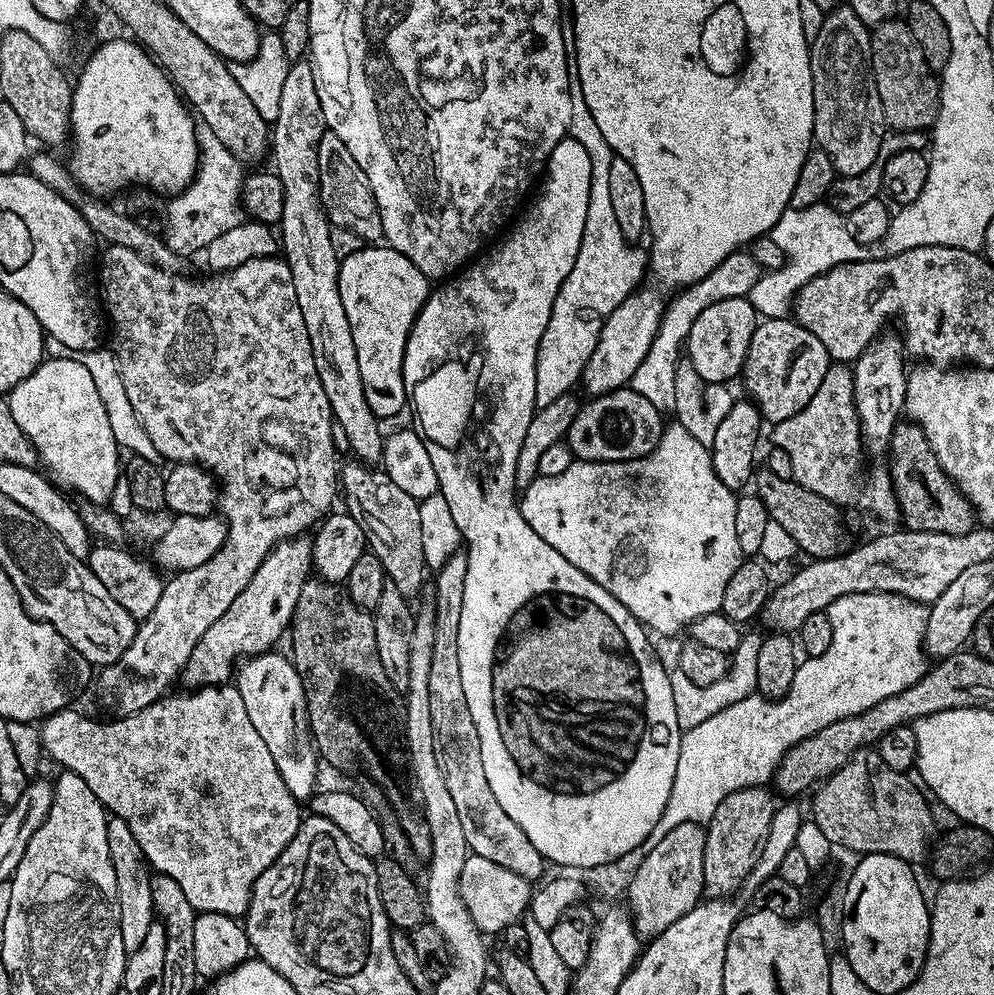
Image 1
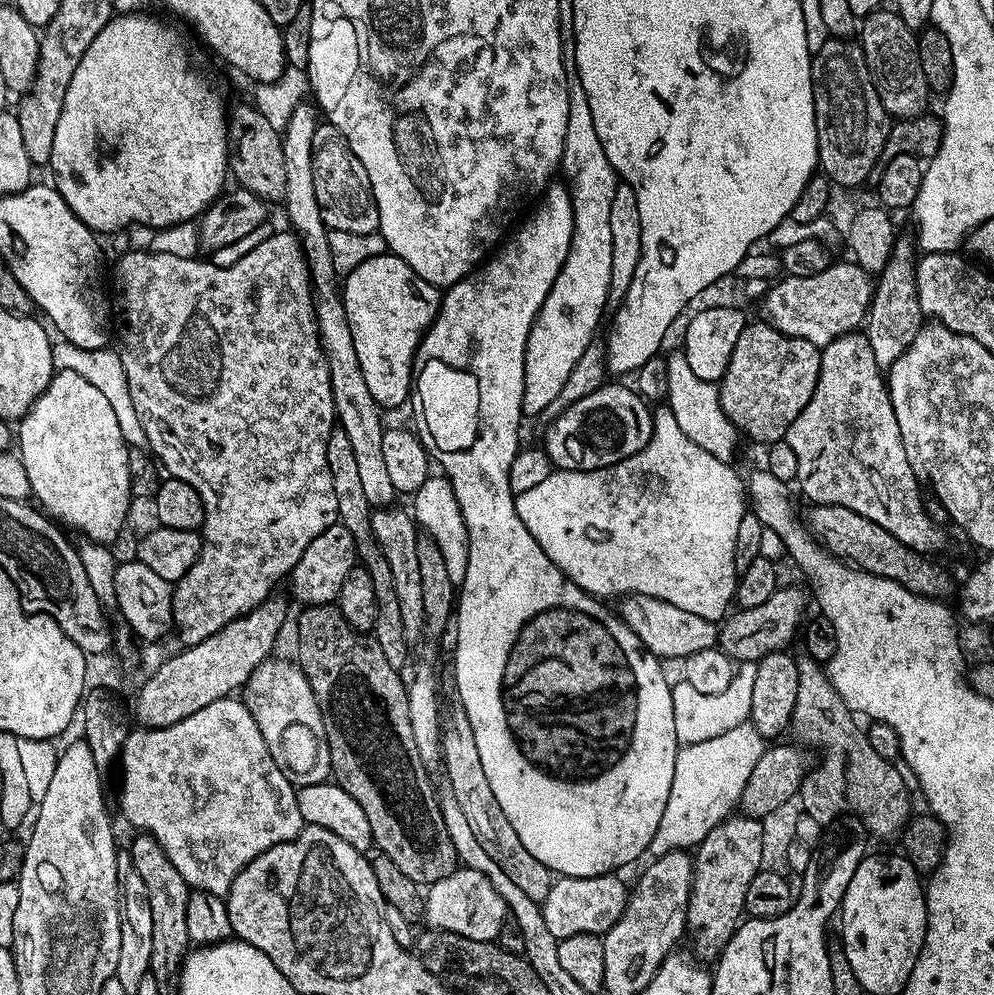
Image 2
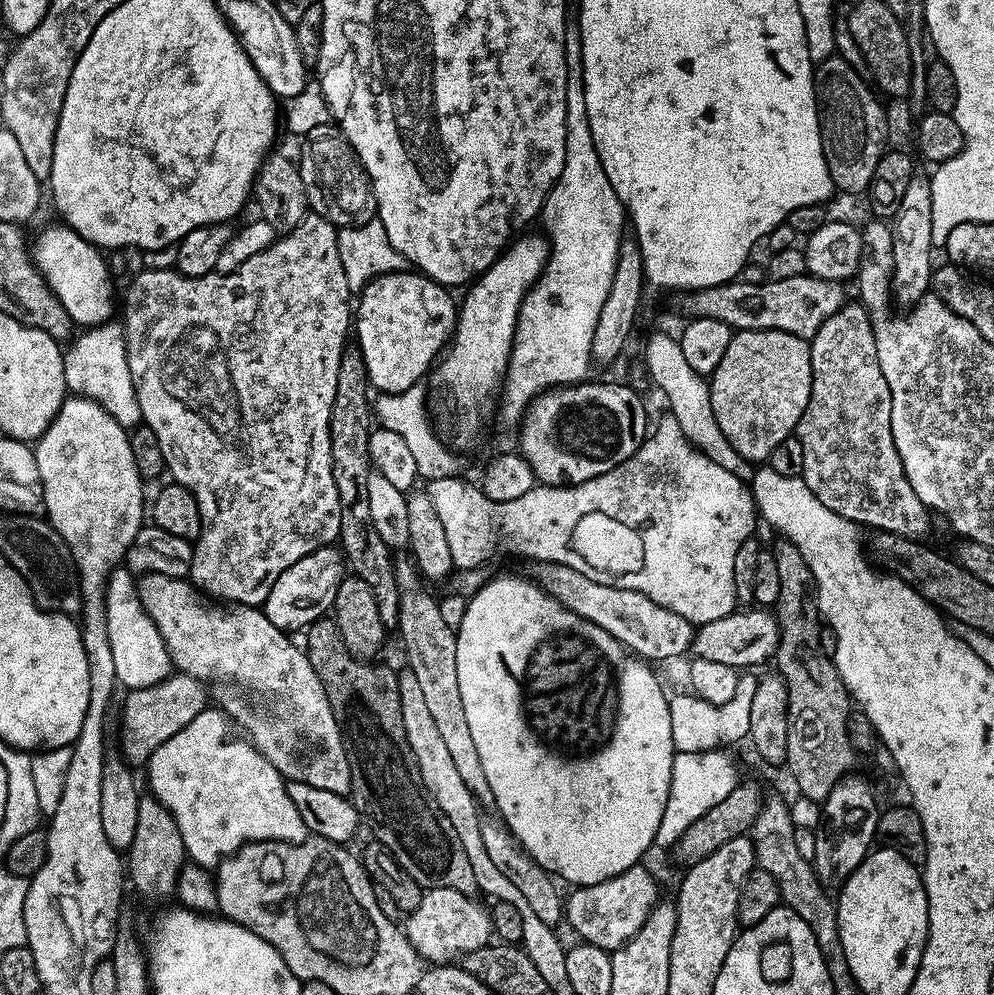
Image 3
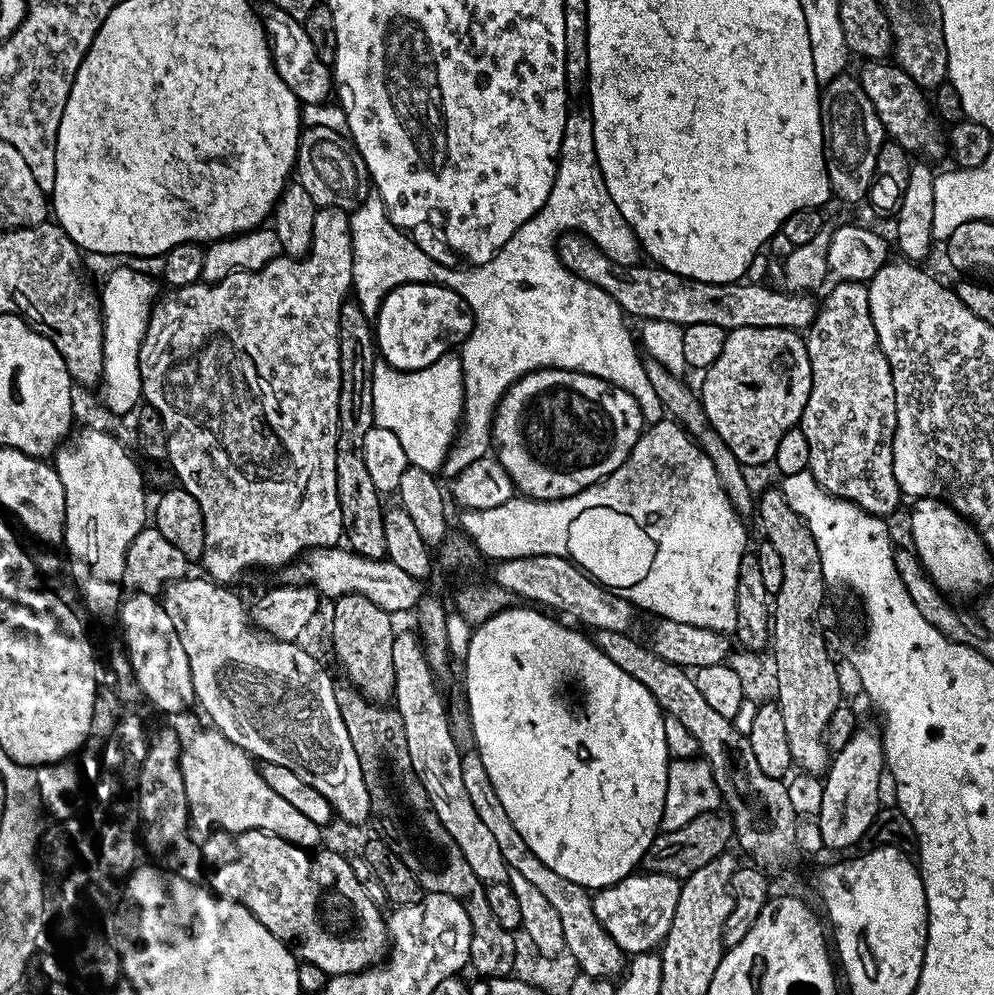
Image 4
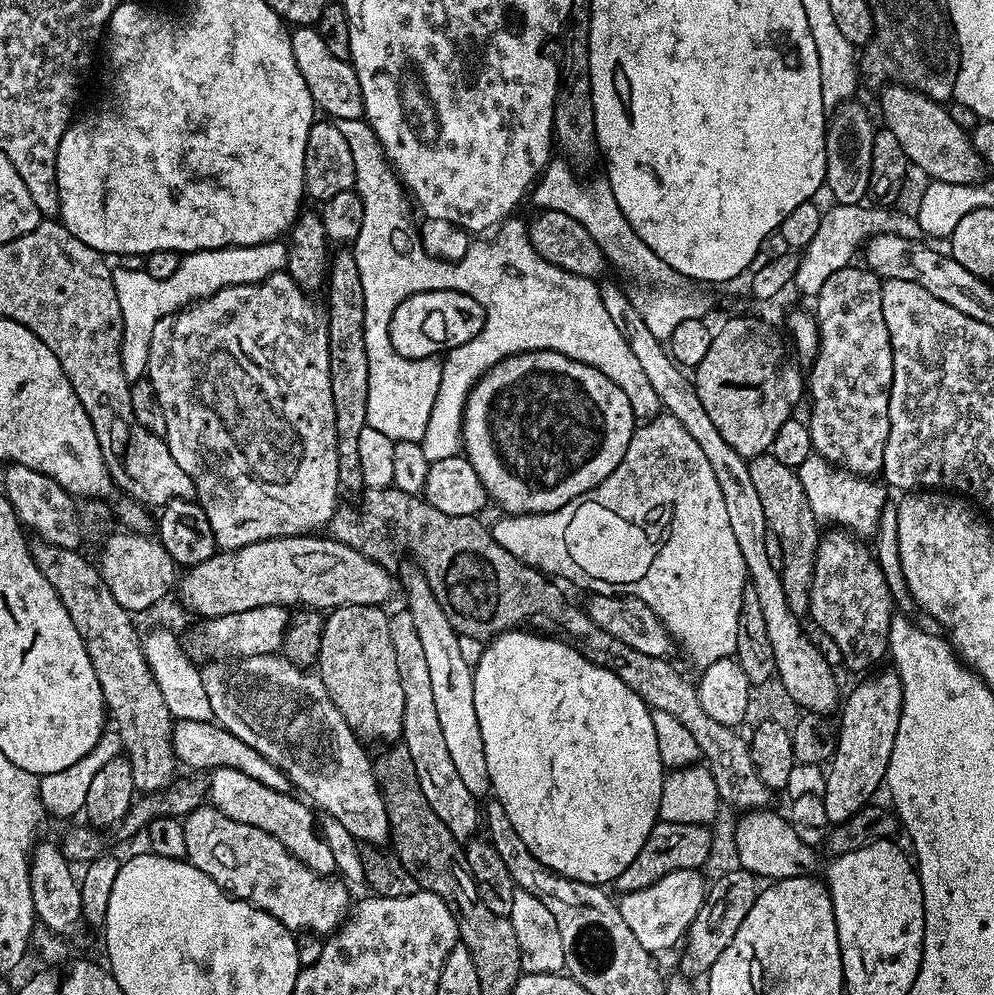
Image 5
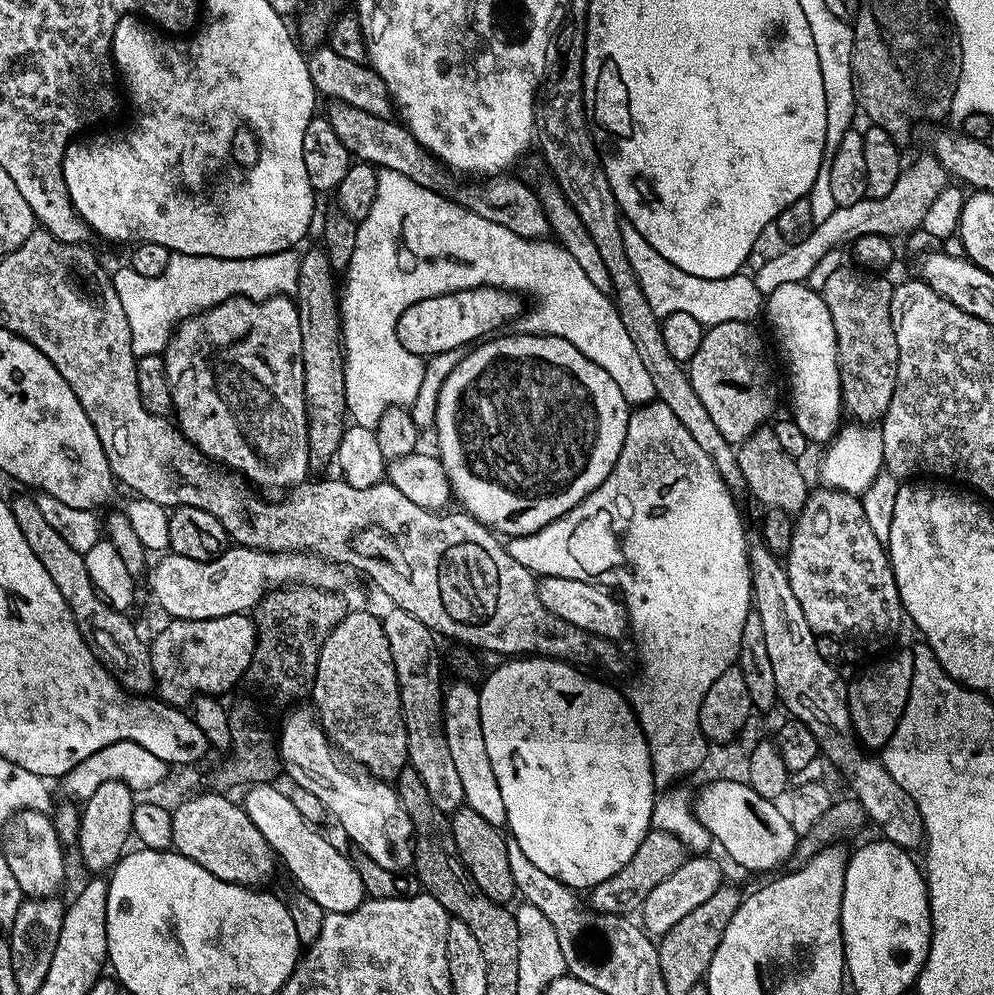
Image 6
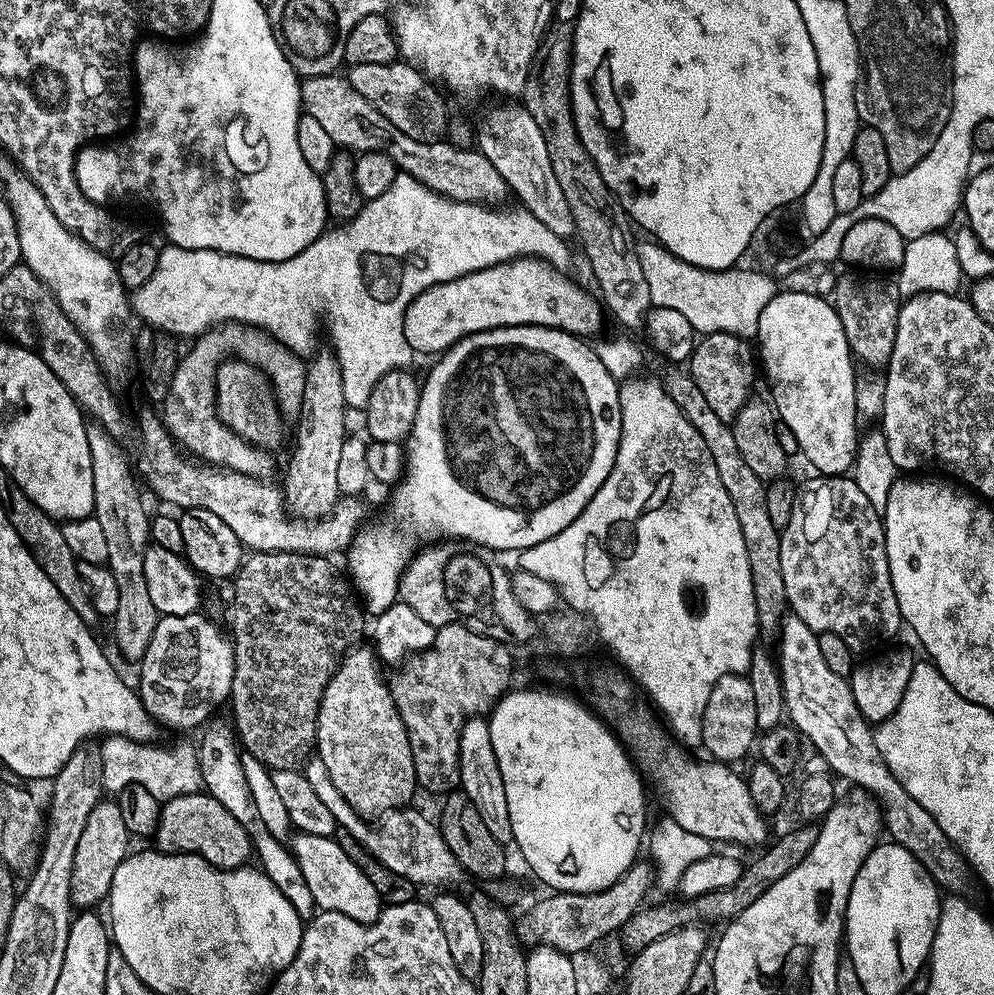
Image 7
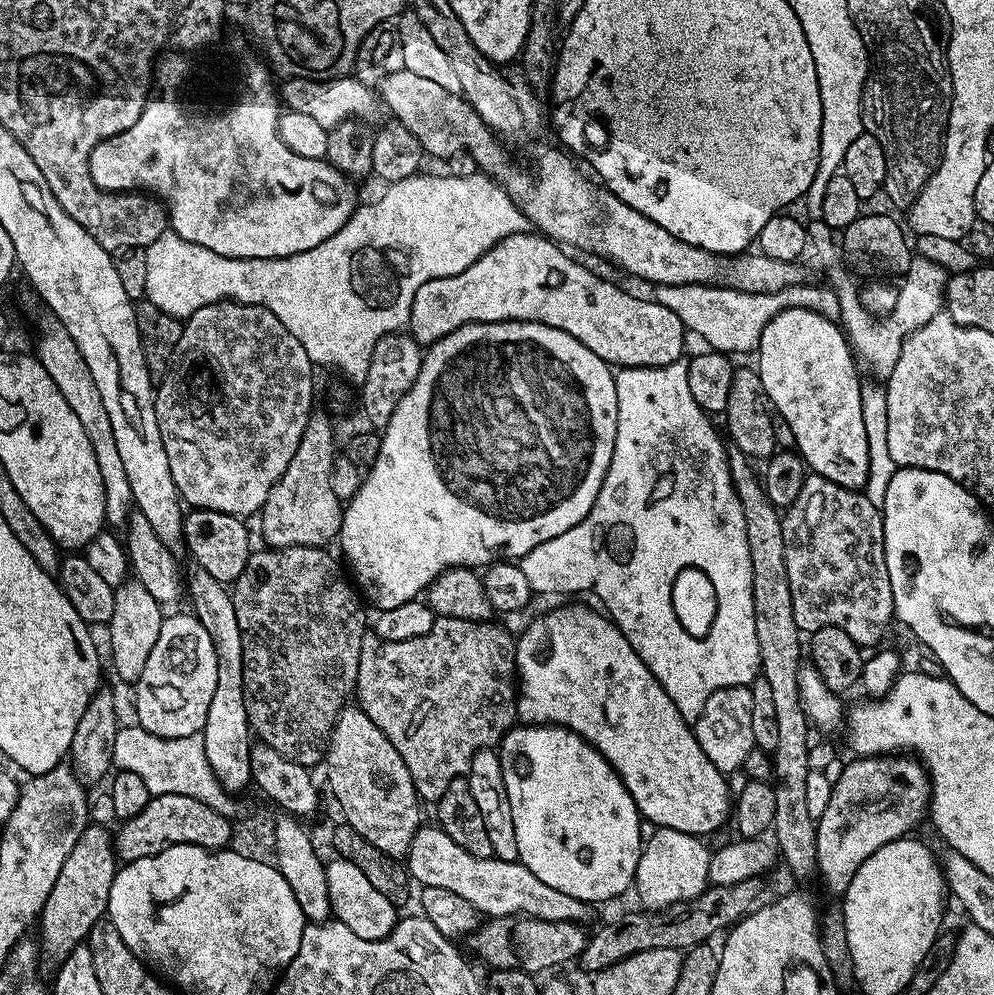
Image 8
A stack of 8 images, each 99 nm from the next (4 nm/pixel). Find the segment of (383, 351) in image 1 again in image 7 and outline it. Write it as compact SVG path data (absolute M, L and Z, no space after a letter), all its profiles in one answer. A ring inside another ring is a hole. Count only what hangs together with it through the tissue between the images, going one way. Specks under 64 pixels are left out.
M522 256L519 260L507 260L486 270L478 270L462 278L454 278L450 282L435 284L422 294L418 294L414 302L410 302L404 320L406 341L412 347L413 353L443 354L453 344L475 332L513 328L523 324L557 328L563 332L572 332L581 338L591 337L591 332L596 332L600 328L601 301L593 293L592 297L586 289L579 288L570 277L571 275L558 271L555 265L547 264L544 260L536 260L533 256Z

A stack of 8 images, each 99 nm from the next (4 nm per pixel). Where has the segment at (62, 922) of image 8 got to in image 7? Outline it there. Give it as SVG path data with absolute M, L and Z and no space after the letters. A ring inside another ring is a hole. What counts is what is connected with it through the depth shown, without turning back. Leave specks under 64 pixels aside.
M102 798L90 810L90 818L86 818L86 830L82 830L82 838L78 838L78 850L74 850L74 870L70 874L70 894L73 905L80 910L92 910L96 903L107 901L108 891L114 882L114 870L124 857L129 855L130 837L126 830L126 822L122 822L122 810L119 803L112 798Z

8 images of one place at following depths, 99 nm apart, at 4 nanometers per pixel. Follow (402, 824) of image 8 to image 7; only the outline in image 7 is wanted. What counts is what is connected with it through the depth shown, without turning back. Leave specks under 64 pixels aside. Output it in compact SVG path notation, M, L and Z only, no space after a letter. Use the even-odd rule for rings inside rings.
M350 647L344 653L339 667L322 694L314 752L322 766L326 766L326 774L330 774L334 790L338 790L338 794L342 794L346 802L350 802L355 812L365 818L380 818L411 805L412 795L418 792L418 785L408 731L398 714L396 703L392 700L385 677L380 677L381 661L371 647L362 647Z

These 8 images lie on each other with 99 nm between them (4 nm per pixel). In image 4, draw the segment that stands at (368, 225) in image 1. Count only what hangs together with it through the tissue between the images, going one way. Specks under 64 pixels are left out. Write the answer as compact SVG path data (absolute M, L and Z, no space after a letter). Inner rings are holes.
M326 126L301 131L294 176L306 194L314 198L317 208L355 210L370 195L370 177L356 145L345 133L326 130Z

